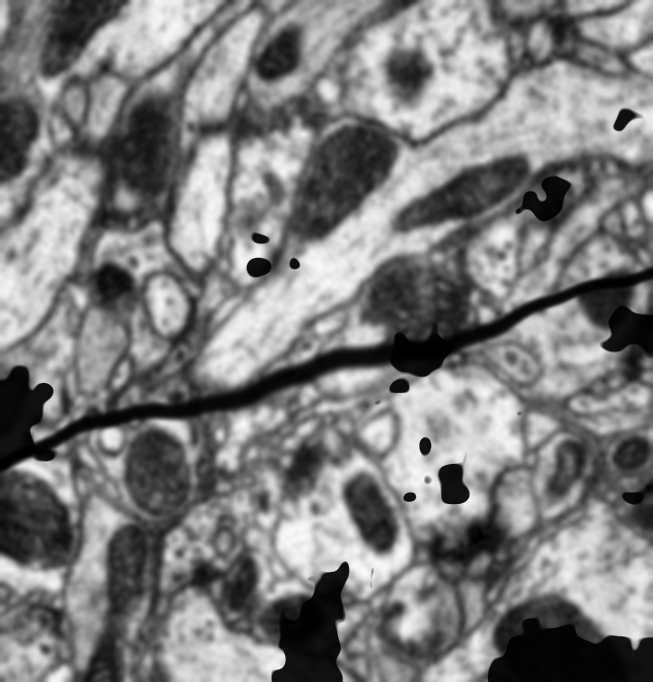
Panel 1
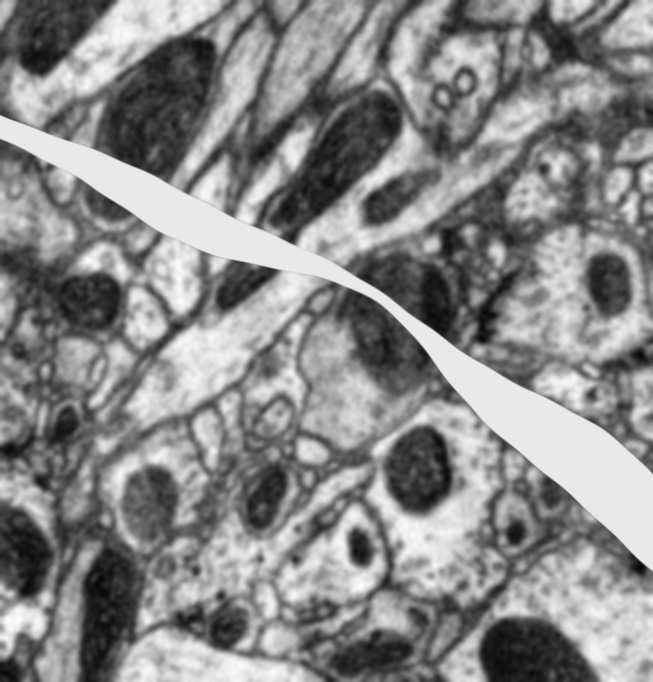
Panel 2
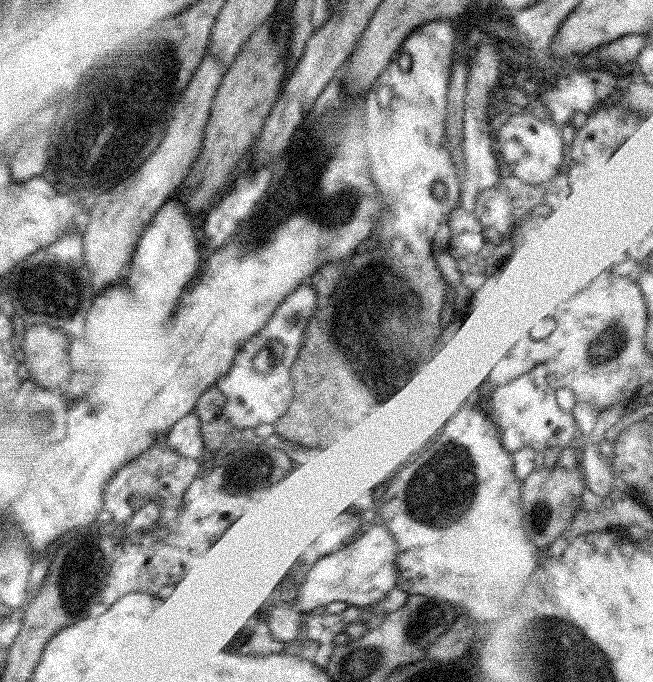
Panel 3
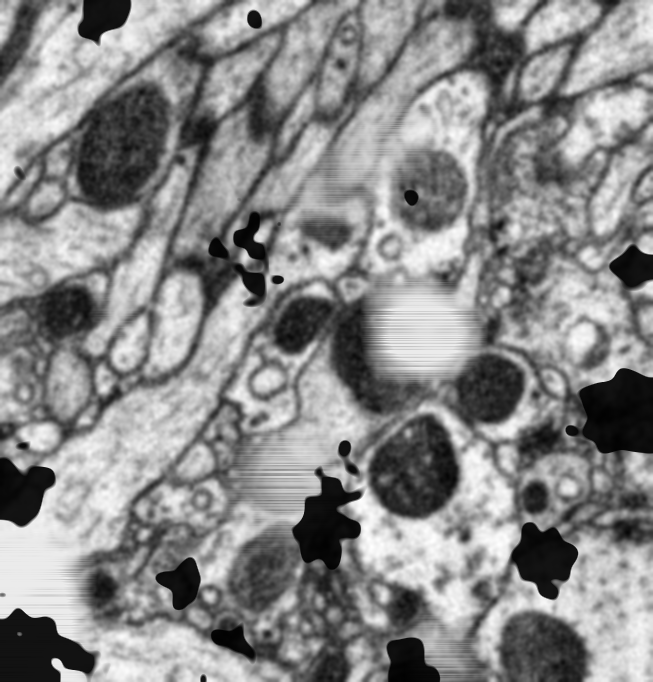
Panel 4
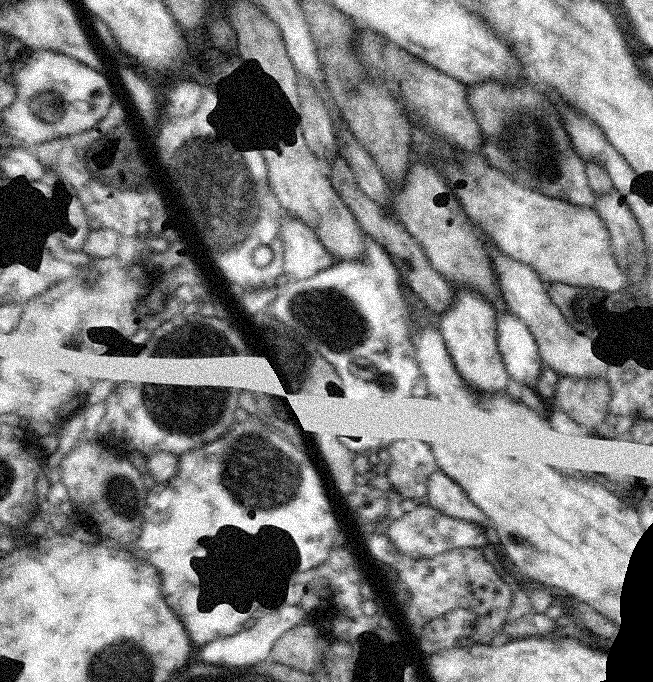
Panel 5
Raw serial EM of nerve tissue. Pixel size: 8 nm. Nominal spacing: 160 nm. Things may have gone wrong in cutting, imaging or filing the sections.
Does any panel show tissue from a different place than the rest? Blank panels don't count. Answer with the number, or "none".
none

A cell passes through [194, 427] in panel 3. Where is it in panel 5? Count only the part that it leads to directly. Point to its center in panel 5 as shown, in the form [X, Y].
[445, 497]

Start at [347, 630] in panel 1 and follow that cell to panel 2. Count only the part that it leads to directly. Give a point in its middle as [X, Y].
[278, 640]

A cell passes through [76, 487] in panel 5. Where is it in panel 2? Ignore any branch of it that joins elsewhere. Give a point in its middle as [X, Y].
[517, 528]

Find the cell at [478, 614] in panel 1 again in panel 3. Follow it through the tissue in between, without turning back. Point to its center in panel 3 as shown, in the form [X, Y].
[455, 645]

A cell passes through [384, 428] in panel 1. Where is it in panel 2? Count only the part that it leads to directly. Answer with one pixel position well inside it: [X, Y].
[204, 576]

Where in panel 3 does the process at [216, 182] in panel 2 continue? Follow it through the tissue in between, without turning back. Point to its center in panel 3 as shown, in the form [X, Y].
[168, 257]

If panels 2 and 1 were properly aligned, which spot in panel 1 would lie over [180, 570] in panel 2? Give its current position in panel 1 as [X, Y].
[185, 538]

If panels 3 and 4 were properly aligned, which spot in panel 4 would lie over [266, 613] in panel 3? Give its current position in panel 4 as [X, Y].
[263, 600]

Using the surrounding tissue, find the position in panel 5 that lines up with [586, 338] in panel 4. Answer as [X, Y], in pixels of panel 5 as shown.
[82, 320]

